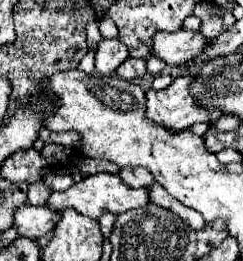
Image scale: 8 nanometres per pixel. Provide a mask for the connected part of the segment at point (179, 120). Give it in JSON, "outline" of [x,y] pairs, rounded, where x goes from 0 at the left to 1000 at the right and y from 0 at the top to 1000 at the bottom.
{"outline":[[[786,284],[728,291],[712,322],[679,345],[605,345],[605,444],[646,475],[712,498],[778,490],[802,467],[877,467],[909,444],[909,429],[852,421],[811,398],[786,368],[778,330],[794,314]]]}

